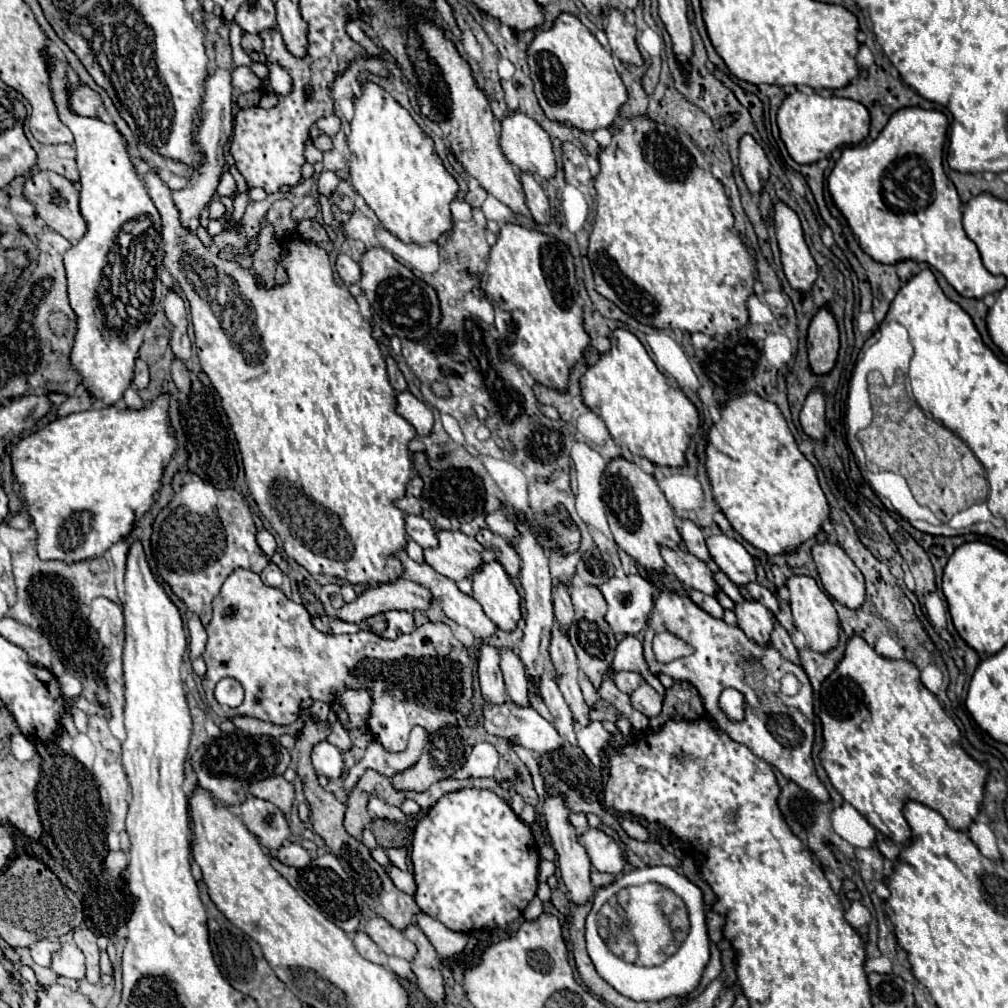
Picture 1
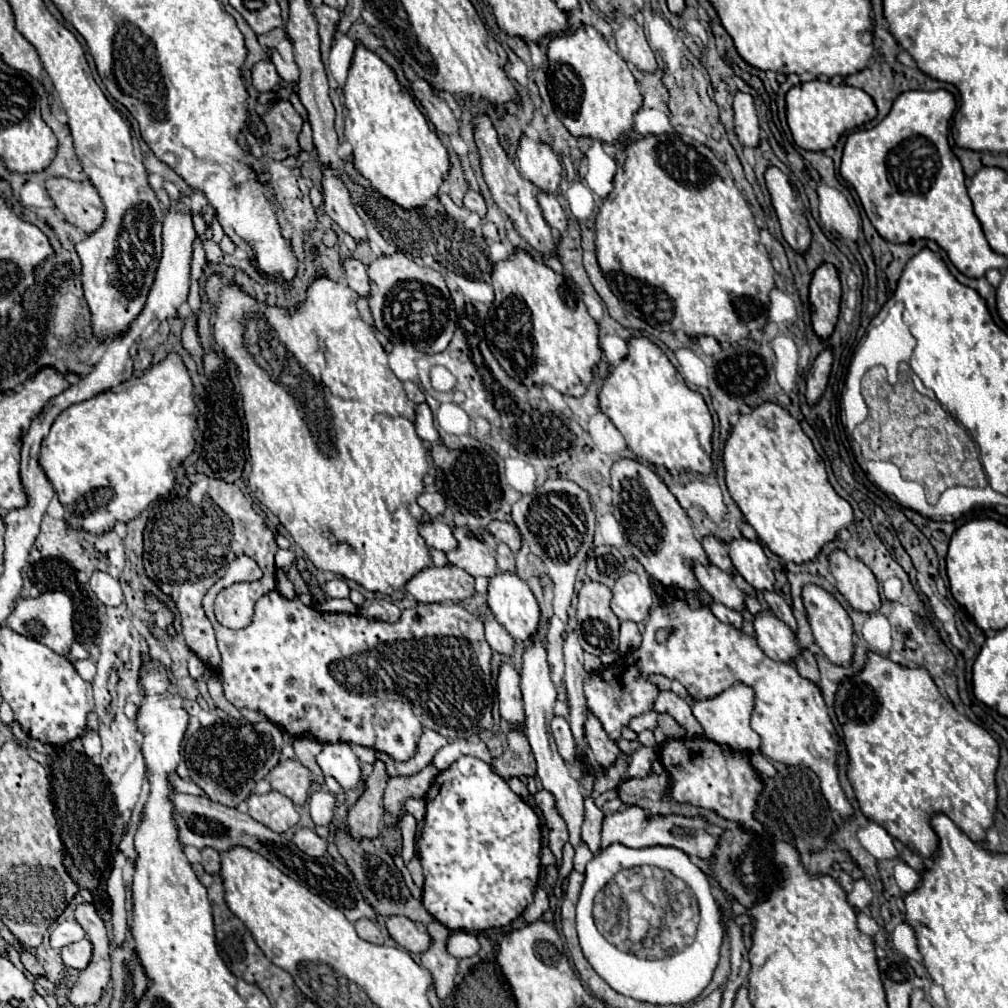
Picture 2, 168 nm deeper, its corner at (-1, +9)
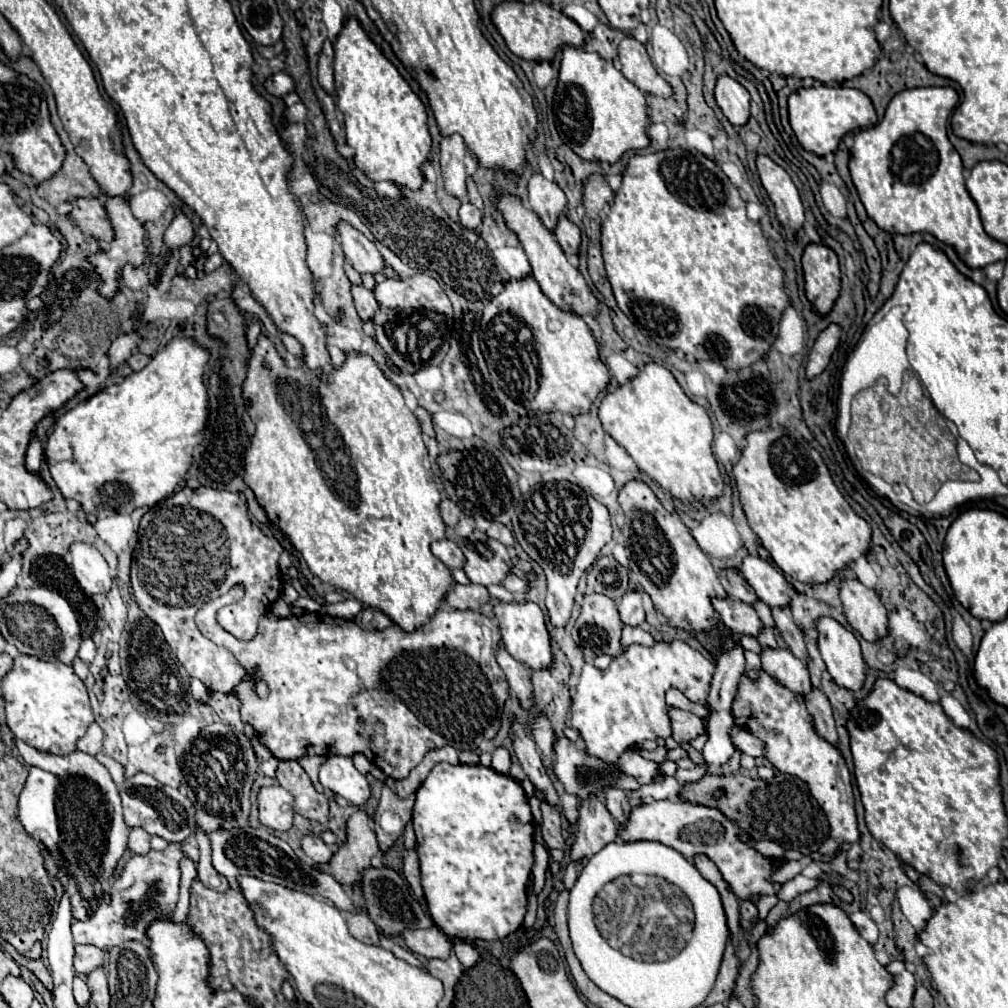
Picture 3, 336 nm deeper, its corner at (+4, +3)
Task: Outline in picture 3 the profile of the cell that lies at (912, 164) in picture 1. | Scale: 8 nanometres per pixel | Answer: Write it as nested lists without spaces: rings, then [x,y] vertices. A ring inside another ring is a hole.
[[[917,87],[897,93],[889,101],[889,107],[881,123],[863,129],[855,135],[853,139],[855,145],[851,149],[851,159],[849,159],[849,173],[861,197],[861,203],[865,205],[869,217],[877,223],[879,229],[899,235],[931,233],[945,245],[953,247],[959,259],[969,269],[983,269],[989,263],[1005,261],[1007,247],[993,241],[983,231],[977,205],[965,189],[961,157],[947,139],[947,119],[953,113],[957,101],[959,95],[951,87]]]

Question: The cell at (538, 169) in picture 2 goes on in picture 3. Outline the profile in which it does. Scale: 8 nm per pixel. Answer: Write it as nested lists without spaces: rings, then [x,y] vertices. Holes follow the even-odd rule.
[[[533,173],[529,183],[529,207],[541,217],[543,225],[553,231],[559,215],[565,211],[565,193],[555,181],[547,181],[541,173]]]

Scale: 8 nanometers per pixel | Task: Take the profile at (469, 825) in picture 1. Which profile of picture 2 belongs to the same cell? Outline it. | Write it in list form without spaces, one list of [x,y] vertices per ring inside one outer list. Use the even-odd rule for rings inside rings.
[[[460,757],[458,761],[454,761],[448,769],[440,771],[436,775],[436,779],[432,781],[428,793],[426,793],[426,823],[418,841],[418,857],[422,861],[424,867],[424,907],[428,909],[428,913],[438,919],[444,927],[448,927],[450,931],[468,931],[468,933],[478,933],[478,931],[486,931],[492,927],[504,927],[508,923],[512,923],[530,903],[532,903],[532,895],[534,895],[534,887],[538,881],[538,873],[540,873],[540,819],[534,813],[534,809],[522,801],[520,795],[516,795],[508,783],[482,759],[476,757]]]

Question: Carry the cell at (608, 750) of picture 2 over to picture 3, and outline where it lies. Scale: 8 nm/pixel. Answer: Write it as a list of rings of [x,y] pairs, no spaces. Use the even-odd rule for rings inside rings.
[[[613,787],[605,789],[605,805],[617,823],[627,821],[629,813],[631,813],[631,805],[629,805],[629,801],[621,789],[613,789]]]

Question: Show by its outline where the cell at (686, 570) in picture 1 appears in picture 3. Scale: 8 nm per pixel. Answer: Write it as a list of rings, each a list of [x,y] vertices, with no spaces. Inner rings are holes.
[[[713,597],[713,609],[717,611],[719,619],[733,631],[733,633],[747,633],[747,635],[759,635],[763,629],[761,619],[757,617],[755,609],[743,601],[733,601],[731,597],[717,599]]]

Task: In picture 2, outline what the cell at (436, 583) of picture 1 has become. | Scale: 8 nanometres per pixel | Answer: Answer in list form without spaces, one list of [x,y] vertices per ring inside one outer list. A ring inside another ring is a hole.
[[[478,615],[484,625],[486,625],[486,641],[490,643],[490,647],[506,657],[512,657],[514,653],[514,639],[508,635],[508,631],[494,619],[494,617],[484,617]]]

